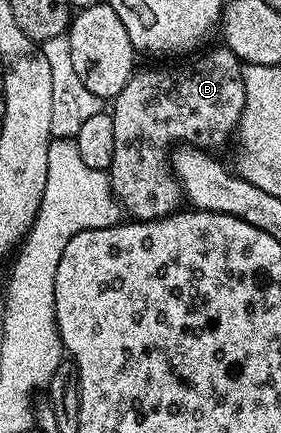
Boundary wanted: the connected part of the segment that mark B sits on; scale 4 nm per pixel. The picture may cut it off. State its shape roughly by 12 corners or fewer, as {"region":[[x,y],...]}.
{"region":[[224,45],[135,70],[112,100],[108,172],[131,220],[183,206],[175,145],[238,130]]}

